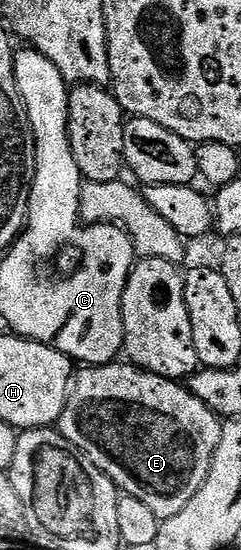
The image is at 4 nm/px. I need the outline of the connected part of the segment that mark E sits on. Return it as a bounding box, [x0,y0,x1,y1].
[58,361,222,521]

